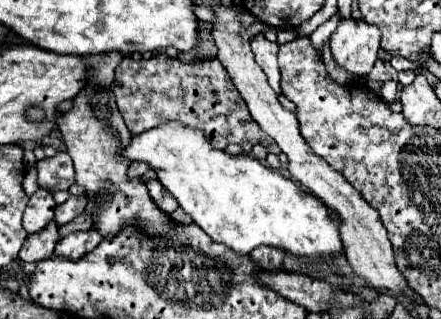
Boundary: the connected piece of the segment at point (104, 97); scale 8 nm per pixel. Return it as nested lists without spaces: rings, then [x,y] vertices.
[[[85,86],[75,98],[71,110],[59,114],[59,130],[67,146],[67,154],[75,162],[75,182],[87,188],[87,208],[85,212],[93,216],[95,230],[105,238],[115,236],[123,224],[143,224],[151,234],[167,232],[173,222],[155,206],[145,184],[127,178],[127,160],[119,160],[121,148],[131,140],[119,108],[115,104],[115,94],[111,88]]]

